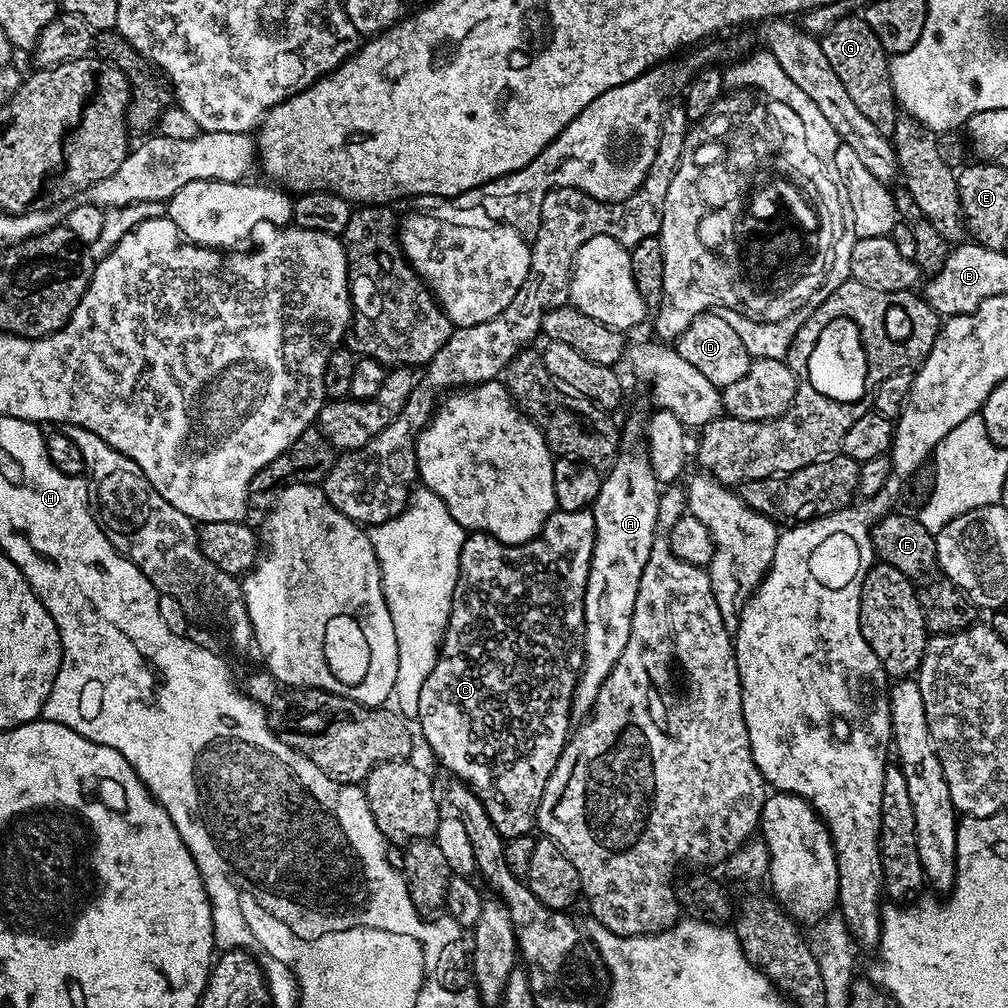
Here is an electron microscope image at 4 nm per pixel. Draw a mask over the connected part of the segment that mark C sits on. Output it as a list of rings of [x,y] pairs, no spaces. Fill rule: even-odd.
[[[587,508],[553,512],[539,534],[524,544],[503,544],[498,538],[487,536],[484,532],[473,532],[464,537],[460,573],[454,586],[452,609],[448,628],[440,645],[440,657],[436,660],[434,670],[430,670],[430,678],[426,678],[426,686],[422,686],[422,694],[418,694],[418,723],[429,750],[440,759],[445,773],[458,777],[472,789],[482,806],[486,806],[486,814],[490,814],[490,822],[494,822],[498,834],[505,838],[527,836],[533,831],[542,790],[546,790],[546,782],[552,779],[554,766],[568,742],[568,720],[573,719],[572,695],[580,676],[580,667],[584,665],[584,595],[595,541],[594,514]]]

